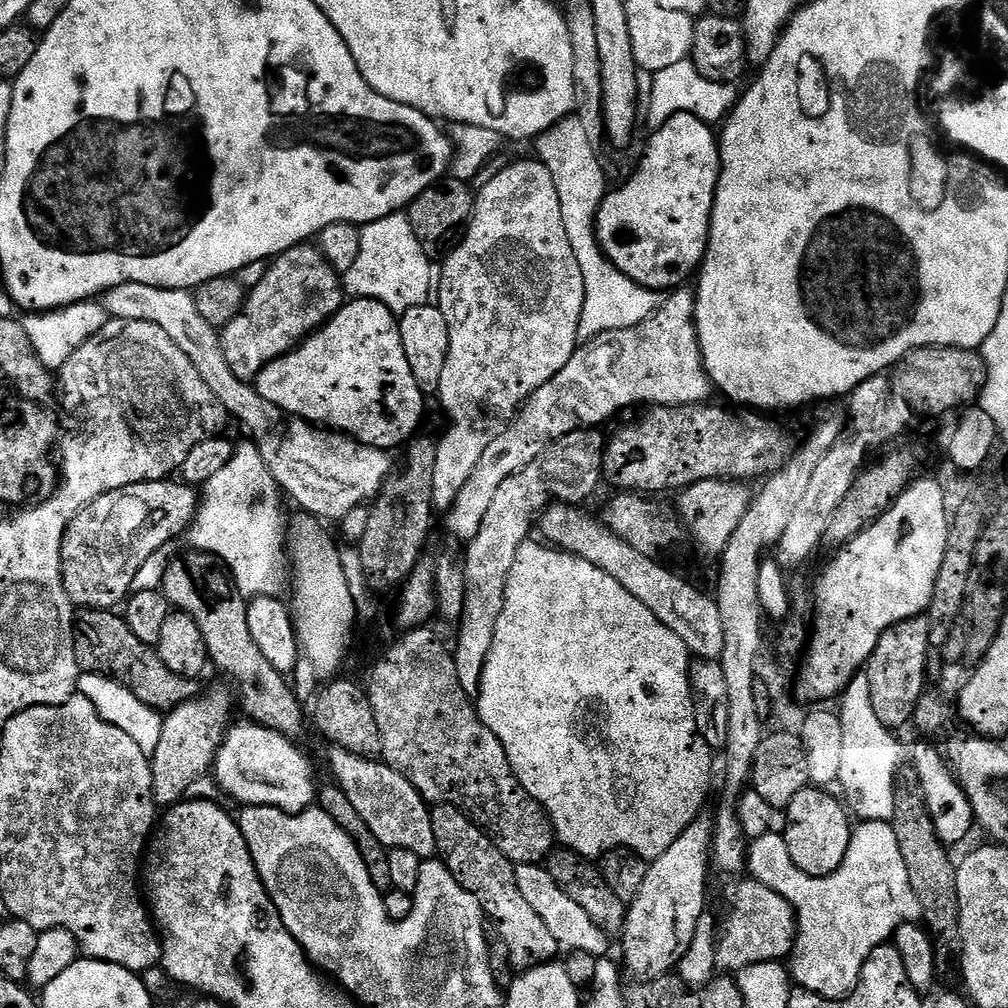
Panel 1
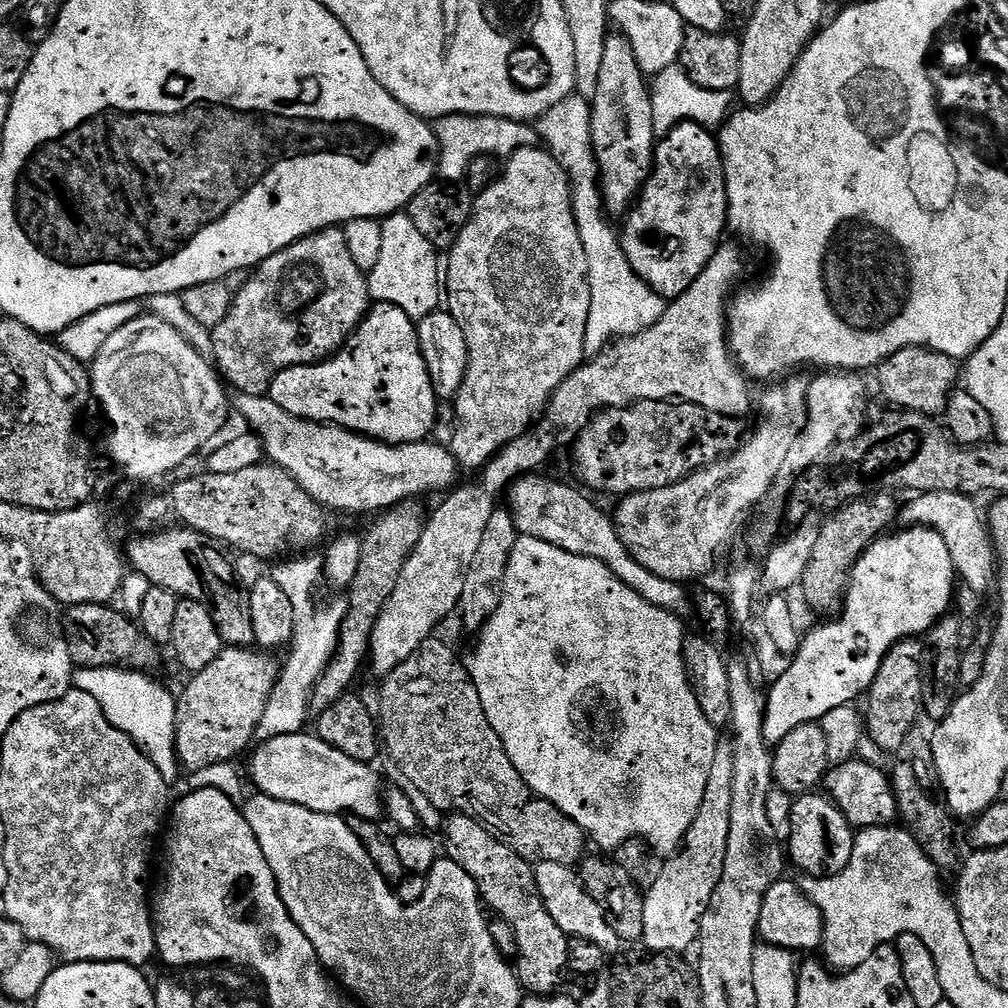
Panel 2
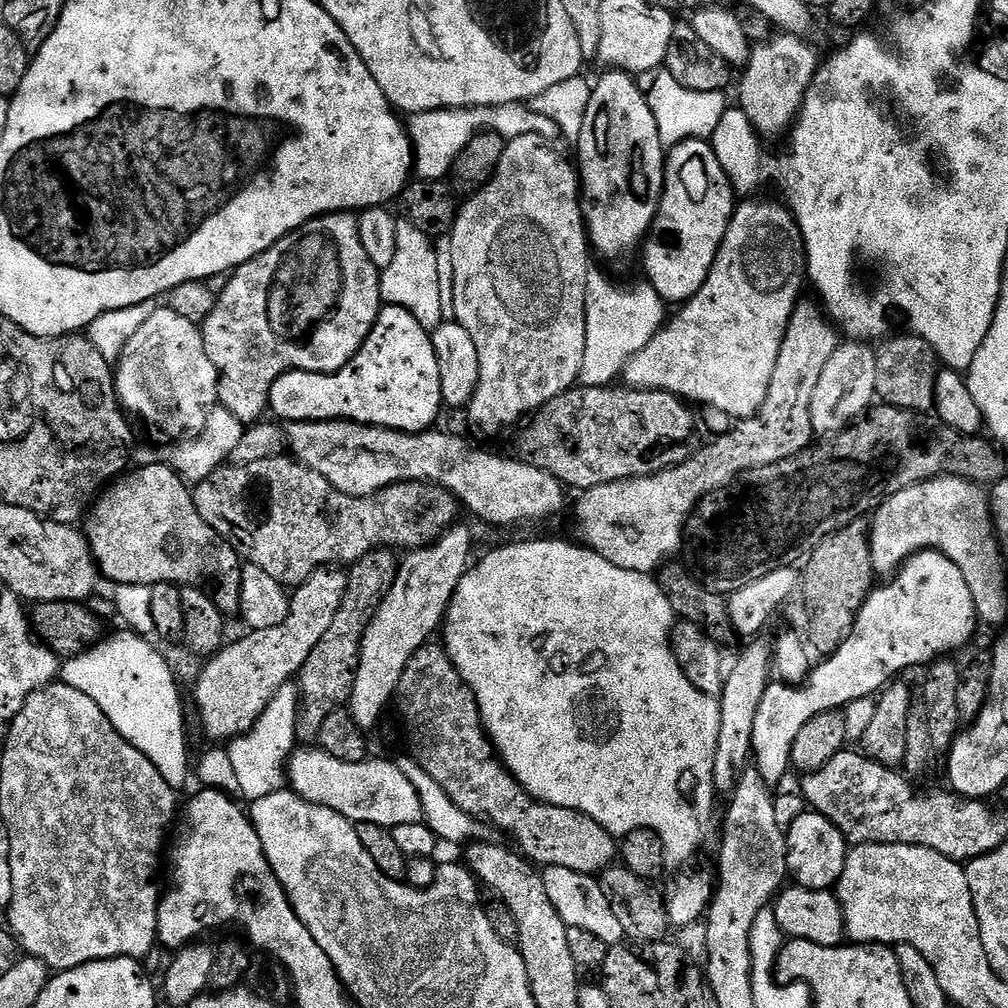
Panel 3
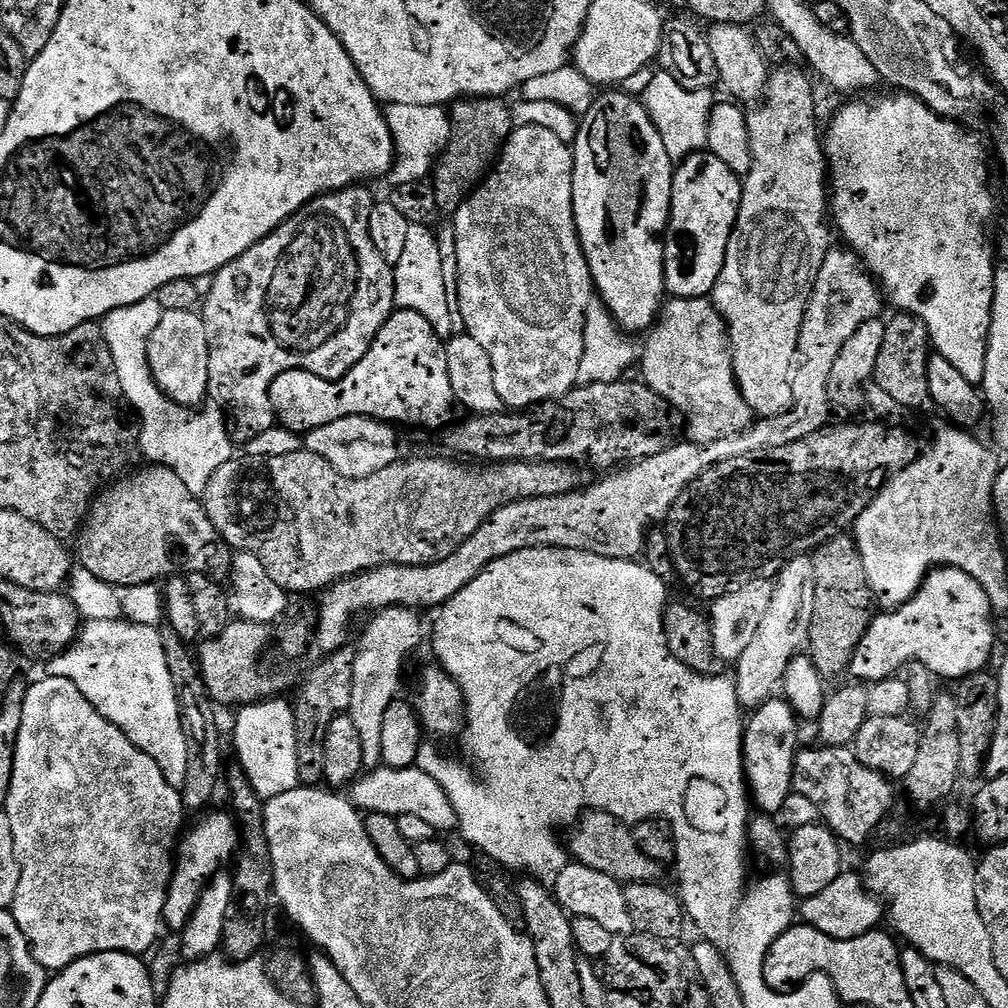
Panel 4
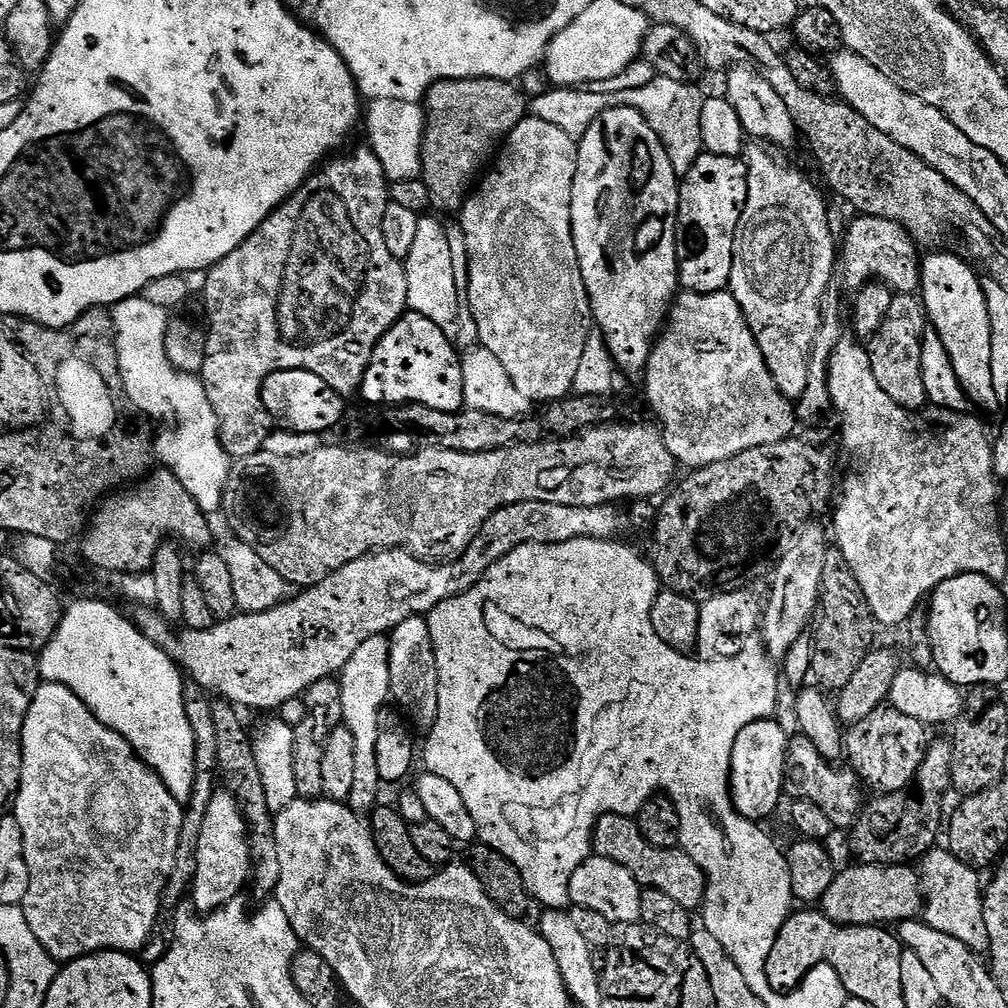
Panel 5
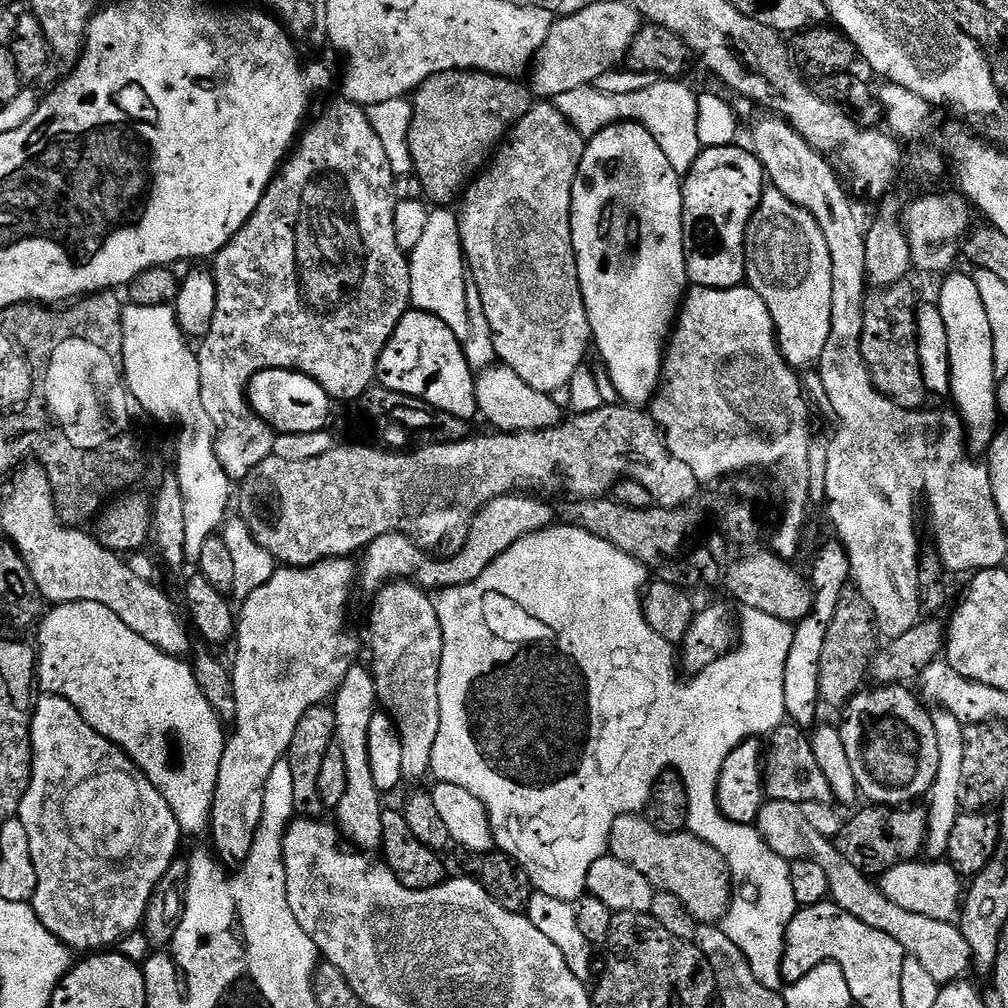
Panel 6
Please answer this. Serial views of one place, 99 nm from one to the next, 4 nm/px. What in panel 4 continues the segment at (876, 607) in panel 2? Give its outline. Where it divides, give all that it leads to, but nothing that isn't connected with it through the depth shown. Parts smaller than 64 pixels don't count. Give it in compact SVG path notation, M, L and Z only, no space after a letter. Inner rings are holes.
M943 566L929 572L924 585L907 600L901 608L884 610L873 615L872 625L866 630L862 642L858 642L858 650L854 650L851 675L860 682L886 680L897 675L899 666L908 659L922 662L941 681L959 682L965 676L983 672L992 660L992 651L996 648L996 628L992 625L994 613L990 606L990 598L986 598L986 590L982 590L979 580L970 578L961 568L945 568ZM769 698L747 717L744 730L744 775L750 800L761 813L779 814L782 802L793 792L792 771L798 751L796 744L798 717L788 701Z

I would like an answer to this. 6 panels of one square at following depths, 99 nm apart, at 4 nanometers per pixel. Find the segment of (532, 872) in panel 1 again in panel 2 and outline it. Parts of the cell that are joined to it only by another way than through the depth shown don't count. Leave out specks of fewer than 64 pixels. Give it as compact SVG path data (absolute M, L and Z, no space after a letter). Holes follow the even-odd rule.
M542 862L535 865L534 871L536 890L550 914L550 918L554 918L554 922L558 922L558 926L569 938L594 942L594 946L598 946L606 954L612 954L622 948L622 942L618 938L618 934L614 934L614 926L610 926L602 906L598 906L598 902L594 902L594 898L590 898L590 894L586 894L586 890L580 884L579 875L569 865Z

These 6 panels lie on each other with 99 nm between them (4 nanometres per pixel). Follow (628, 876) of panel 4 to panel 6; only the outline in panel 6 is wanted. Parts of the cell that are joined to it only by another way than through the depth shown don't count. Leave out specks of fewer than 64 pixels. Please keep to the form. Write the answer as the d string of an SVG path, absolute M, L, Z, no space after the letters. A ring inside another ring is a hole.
M631 812L619 816L608 839L608 851L614 858L634 866L653 888L674 894L694 914L697 925L719 925L732 904L732 875L726 858L691 831L663 832L651 824L647 815Z

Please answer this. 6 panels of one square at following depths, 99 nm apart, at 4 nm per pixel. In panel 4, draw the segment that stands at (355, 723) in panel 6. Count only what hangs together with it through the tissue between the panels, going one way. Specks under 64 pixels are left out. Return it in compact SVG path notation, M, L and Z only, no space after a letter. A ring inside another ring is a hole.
M384 608L367 621L360 645L354 651L354 690L350 694L347 715L351 716L358 735L362 737L362 758L365 769L381 767L382 721L386 706L401 695L400 679L404 676L404 663L408 655L420 644L420 620L410 608Z

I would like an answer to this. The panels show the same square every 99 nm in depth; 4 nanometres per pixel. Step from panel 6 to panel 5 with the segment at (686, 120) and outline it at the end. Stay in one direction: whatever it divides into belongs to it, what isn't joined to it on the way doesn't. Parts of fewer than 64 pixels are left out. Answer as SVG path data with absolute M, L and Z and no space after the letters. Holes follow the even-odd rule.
M653 75L652 80L640 84L637 88L620 88L617 92L600 92L604 90L585 90L583 87L558 88L549 87L541 96L533 96L530 100L531 115L542 118L542 122L550 122L570 134L570 138L581 140L590 130L594 118L598 118L607 108L633 108L650 122L654 134L662 142L670 162L674 166L677 177L683 178L692 169L694 162L704 152L702 142L702 106L705 97L700 96L696 84L674 82L674 78Z

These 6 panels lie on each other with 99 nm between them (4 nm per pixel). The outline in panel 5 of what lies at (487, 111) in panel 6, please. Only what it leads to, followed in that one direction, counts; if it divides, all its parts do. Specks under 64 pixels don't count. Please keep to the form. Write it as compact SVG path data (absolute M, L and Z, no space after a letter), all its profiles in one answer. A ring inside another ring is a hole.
M439 80L428 91L420 170L437 213L459 213L478 177L529 112L529 97L511 80Z

